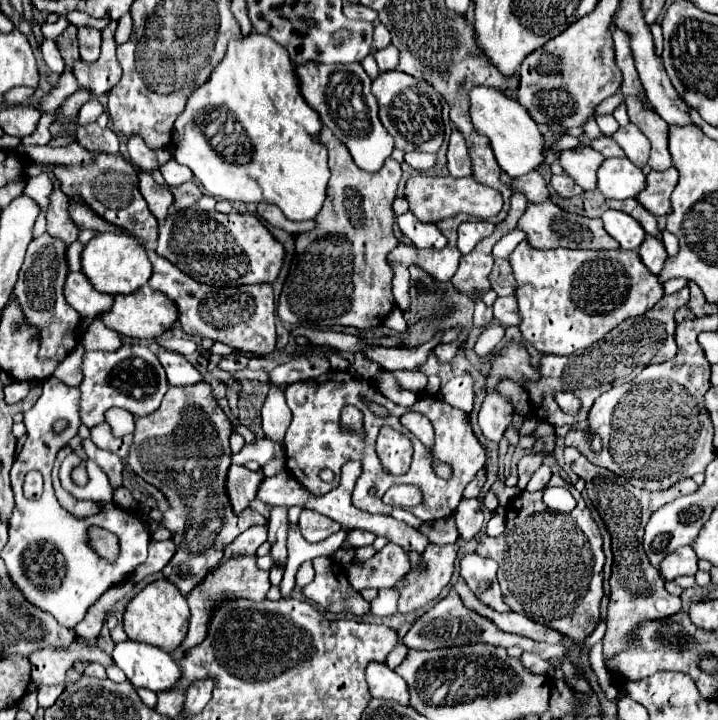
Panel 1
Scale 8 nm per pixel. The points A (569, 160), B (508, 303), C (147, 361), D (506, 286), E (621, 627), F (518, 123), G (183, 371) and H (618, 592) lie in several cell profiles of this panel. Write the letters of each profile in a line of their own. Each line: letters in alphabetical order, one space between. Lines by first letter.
A
B
C
D
E H
F
G

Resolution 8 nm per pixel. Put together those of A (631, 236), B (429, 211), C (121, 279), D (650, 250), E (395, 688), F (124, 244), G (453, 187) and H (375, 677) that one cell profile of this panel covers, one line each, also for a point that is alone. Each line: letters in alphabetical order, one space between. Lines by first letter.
A
B G
C F
D
E H

